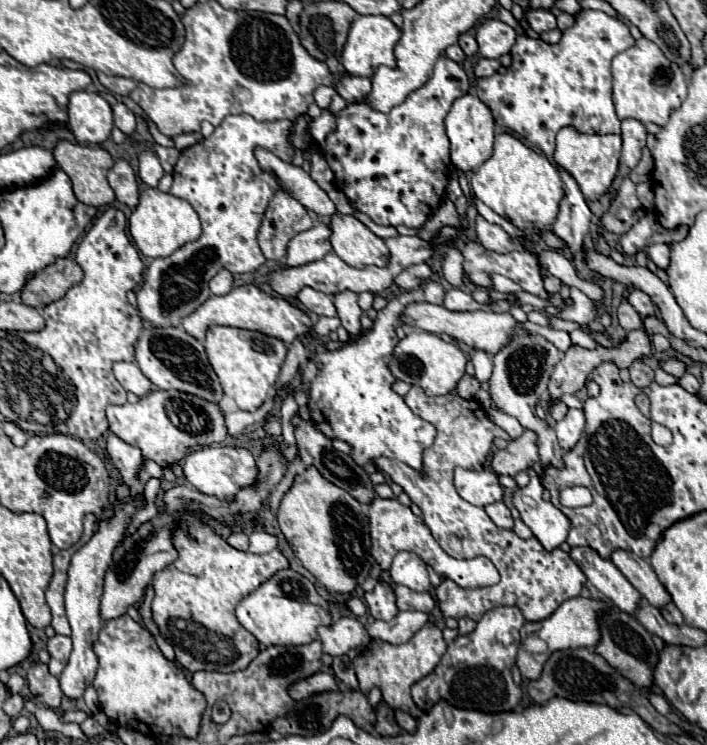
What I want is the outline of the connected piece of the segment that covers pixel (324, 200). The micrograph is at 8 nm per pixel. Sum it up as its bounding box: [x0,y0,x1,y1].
[255,148,337,216]

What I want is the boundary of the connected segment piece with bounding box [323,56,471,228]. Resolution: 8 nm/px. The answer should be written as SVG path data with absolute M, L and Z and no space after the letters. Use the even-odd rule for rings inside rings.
M439 56L433 76L429 82L411 92L405 102L395 106L389 114L373 110L367 102L347 104L341 112L335 114L335 130L327 136L323 156L329 162L329 168L335 174L335 186L351 200L351 204L373 218L375 224L381 226L407 226L407 228L421 228L431 212L437 208L447 178L439 172L451 172L453 164L449 158L449 140L445 136L443 120L451 108L451 104L467 94L471 88L465 70L449 60L447 56Z

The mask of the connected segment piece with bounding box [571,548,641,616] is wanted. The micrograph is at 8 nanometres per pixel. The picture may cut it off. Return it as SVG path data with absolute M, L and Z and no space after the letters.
M573 548L571 558L581 566L587 580L625 614L635 616L641 604L641 594L629 584L629 580L617 570L611 560L603 560L595 550Z

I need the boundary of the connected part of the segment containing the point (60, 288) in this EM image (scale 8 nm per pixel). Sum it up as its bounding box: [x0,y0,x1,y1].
[21,258,83,308]

